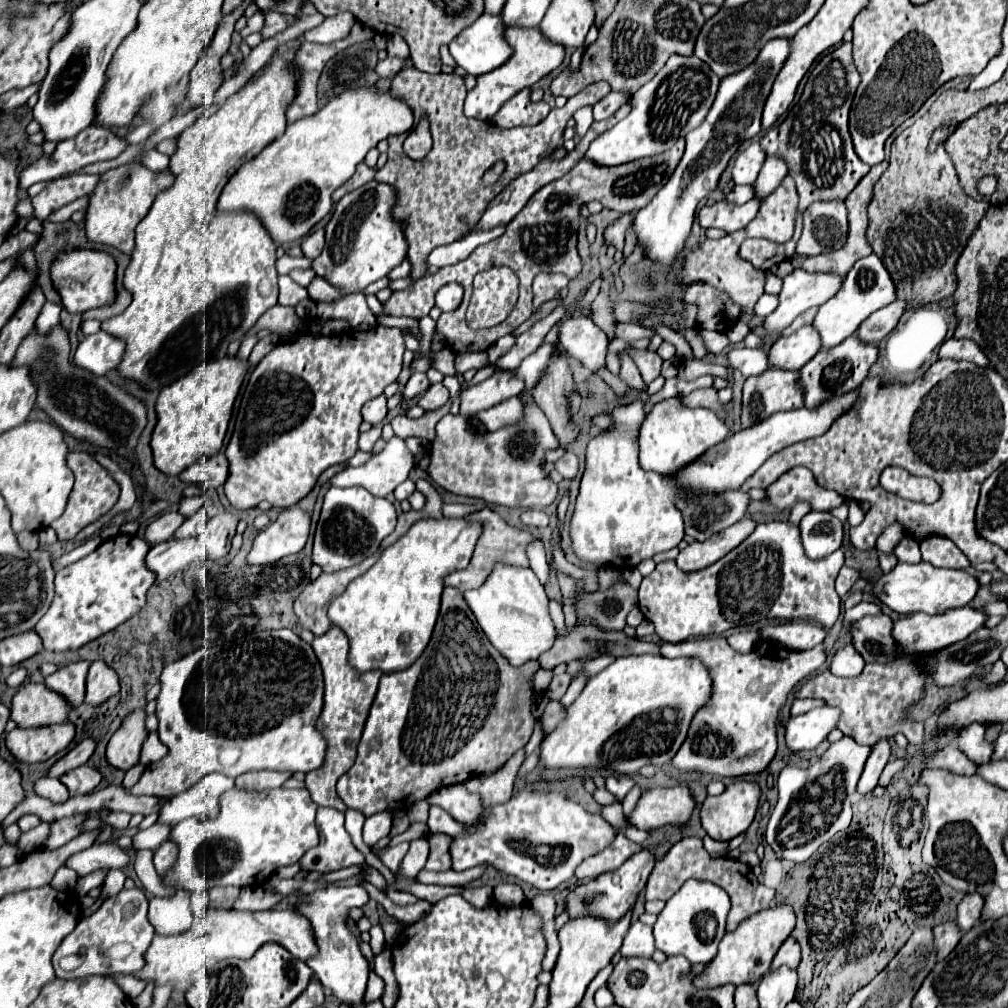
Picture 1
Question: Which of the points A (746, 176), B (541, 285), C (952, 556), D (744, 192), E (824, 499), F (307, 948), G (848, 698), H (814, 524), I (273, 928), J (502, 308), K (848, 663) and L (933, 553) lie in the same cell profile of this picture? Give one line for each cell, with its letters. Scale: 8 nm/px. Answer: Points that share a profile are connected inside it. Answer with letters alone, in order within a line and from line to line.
A
B
C L
D
E
F I
G
H
J
K

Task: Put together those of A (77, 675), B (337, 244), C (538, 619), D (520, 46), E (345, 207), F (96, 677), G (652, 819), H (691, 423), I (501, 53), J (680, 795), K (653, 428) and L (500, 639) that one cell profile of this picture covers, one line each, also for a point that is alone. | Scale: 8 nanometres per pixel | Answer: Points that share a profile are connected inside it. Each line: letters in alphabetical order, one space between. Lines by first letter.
A
B E
C L
D
F
G J
H K
I

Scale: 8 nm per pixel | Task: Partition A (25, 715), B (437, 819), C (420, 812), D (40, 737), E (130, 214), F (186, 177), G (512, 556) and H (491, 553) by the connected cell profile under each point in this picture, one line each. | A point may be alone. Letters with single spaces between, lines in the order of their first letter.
A
B
C
D
E
F
G H

